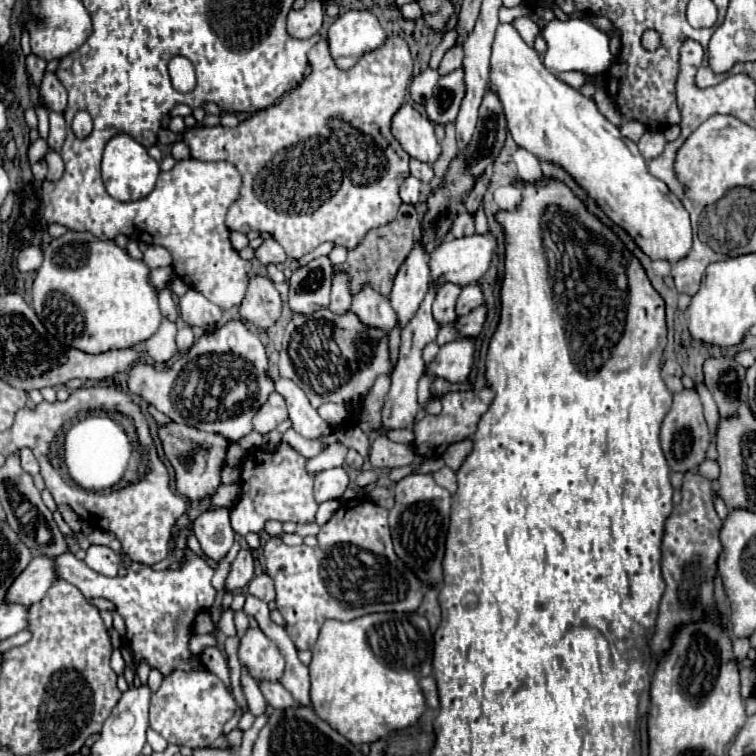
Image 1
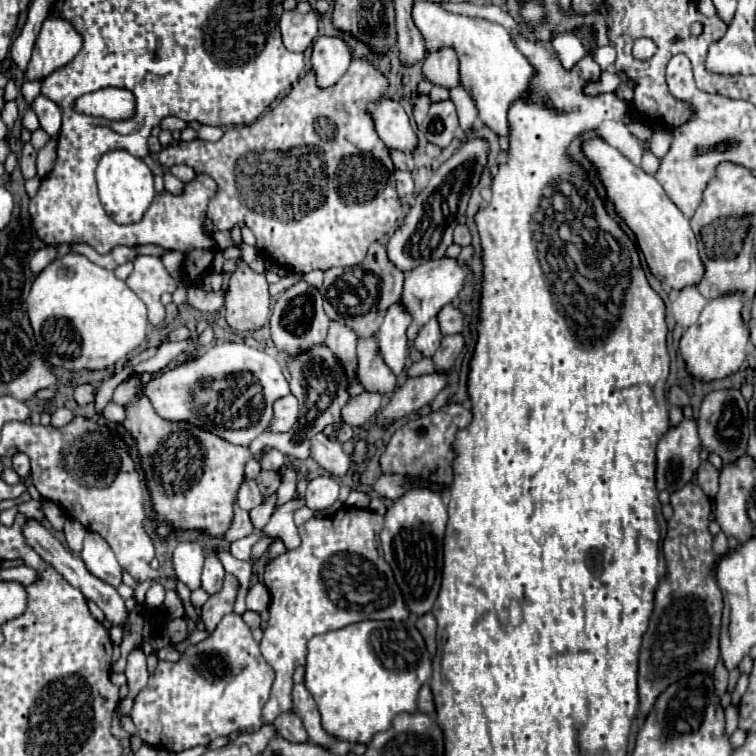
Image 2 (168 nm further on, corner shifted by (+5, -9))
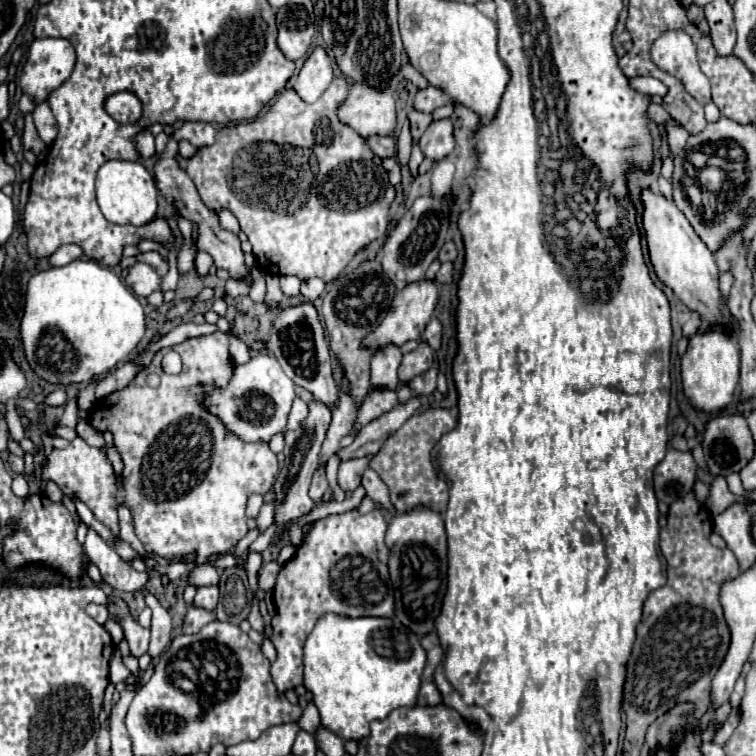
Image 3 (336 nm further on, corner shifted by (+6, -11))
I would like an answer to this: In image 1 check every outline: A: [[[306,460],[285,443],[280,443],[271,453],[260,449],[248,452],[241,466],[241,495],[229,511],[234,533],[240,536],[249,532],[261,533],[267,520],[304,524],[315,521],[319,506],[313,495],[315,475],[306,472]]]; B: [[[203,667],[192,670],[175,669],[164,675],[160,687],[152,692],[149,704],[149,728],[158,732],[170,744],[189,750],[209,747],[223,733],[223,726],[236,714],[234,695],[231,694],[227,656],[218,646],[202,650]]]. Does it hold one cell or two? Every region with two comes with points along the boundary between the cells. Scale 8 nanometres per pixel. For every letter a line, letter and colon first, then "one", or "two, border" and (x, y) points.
A: one
B: two, border (203, 667), (205, 666), (215, 673), (229, 688)

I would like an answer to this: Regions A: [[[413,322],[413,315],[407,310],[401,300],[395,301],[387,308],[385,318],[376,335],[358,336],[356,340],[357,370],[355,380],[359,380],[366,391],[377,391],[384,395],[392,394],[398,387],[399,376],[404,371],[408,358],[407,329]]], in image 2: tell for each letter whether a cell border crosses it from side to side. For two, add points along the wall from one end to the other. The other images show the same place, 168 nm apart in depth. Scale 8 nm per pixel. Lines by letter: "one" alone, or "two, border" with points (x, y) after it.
A: two, border (376, 335), (380, 354), (388, 368), (397, 378)

